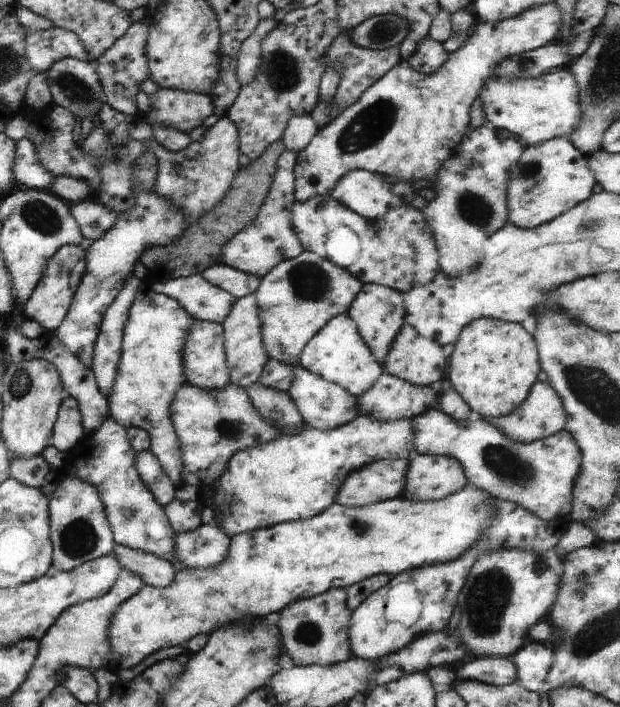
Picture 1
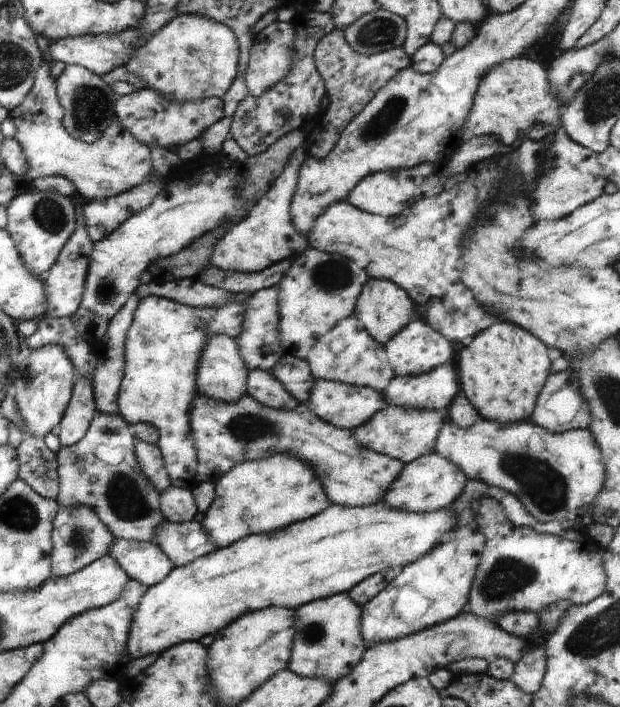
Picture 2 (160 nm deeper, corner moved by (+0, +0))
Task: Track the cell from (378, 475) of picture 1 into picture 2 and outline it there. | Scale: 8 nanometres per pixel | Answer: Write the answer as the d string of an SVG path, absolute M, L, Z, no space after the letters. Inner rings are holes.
M246 394L233 403L220 402L204 395L196 396L191 406L191 433L197 450L196 478L199 483L216 484L234 465L244 461L259 461L276 453L288 453L312 468L332 505L367 507L380 501L384 491L399 477L404 468L402 461L358 445L352 430L340 428L322 420L306 403L291 409L273 409Z

